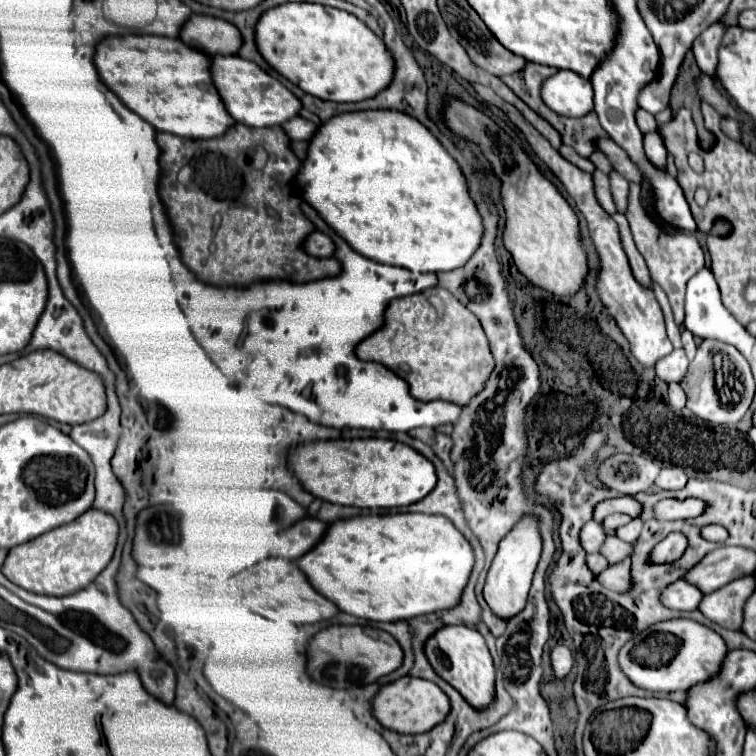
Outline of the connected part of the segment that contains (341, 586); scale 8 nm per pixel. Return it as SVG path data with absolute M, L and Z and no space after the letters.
M387 514L387 516L355 516L355 518L343 518L337 520L333 524L327 526L323 538L301 558L295 560L297 568L307 576L309 584L327 600L331 600L341 612L353 614L357 618L365 618L365 620L373 620L373 622L395 622L395 620L407 620L413 616L421 616L421 614L429 614L429 612L437 612L437 610L447 610L453 608L453 604L457 604L467 580L469 580L469 572L473 568L473 550L471 544L465 540L465 536L461 536L461 532L449 524L449 520L445 520L445 516L429 516L429 514Z

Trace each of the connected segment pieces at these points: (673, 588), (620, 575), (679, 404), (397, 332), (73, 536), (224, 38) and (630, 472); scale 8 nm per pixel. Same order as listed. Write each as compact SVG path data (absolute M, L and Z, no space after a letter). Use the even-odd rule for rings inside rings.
M677 580L661 590L661 604L671 610L695 610L701 602L701 592L685 580Z
M621 560L621 562L615 562L615 564L607 564L607 568L597 574L597 580L613 590L613 592L625 592L629 590L629 560Z
M671 382L669 384L669 406L673 412L681 412L685 408L685 402L687 402L687 394L685 390L681 390L679 384Z
M441 286L391 302L385 310L383 328L359 342L355 354L361 360L379 362L393 370L409 384L417 400L447 400L459 406L467 404L483 388L495 366L479 320Z
M89 508L89 512L83 512L77 520L11 548L3 562L3 574L13 584L35 594L73 594L91 584L91 580L109 564L117 546L117 534L119 526L113 516Z
M191 14L181 26L179 40L205 54L237 54L241 46L241 34L231 22L205 14Z
M617 452L599 464L597 478L607 488L633 496L637 492L649 490L659 470L661 468L651 458Z

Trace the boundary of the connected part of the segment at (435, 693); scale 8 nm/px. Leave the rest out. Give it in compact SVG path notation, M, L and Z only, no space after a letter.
M403 676L395 682L381 686L371 700L371 714L377 718L377 722L399 734L427 732L429 728L445 720L447 712L449 712L449 698L445 696L445 692L437 684L415 676Z

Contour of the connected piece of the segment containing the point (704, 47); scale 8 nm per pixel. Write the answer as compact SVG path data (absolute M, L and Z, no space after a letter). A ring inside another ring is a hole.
M714 23L695 38L693 48L691 48L699 68L709 76L713 76L713 66L717 64L717 48L719 48L723 32L725 32L723 23Z

